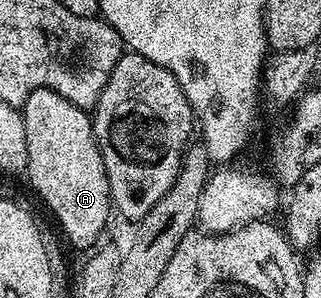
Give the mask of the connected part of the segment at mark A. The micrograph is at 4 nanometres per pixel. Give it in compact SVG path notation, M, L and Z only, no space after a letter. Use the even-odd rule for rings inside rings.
M47 87L29 93L21 110L27 146L25 178L43 198L44 205L55 214L64 237L75 247L94 248L107 227L107 218L113 215L113 208L109 177L95 140L92 116Z

